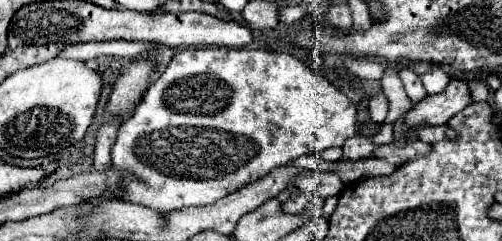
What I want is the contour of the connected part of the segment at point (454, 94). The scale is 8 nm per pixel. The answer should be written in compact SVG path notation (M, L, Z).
M451 78L449 86L433 96L423 98L411 112L405 114L407 128L417 124L445 124L451 116L461 112L473 102L469 82L461 78Z

